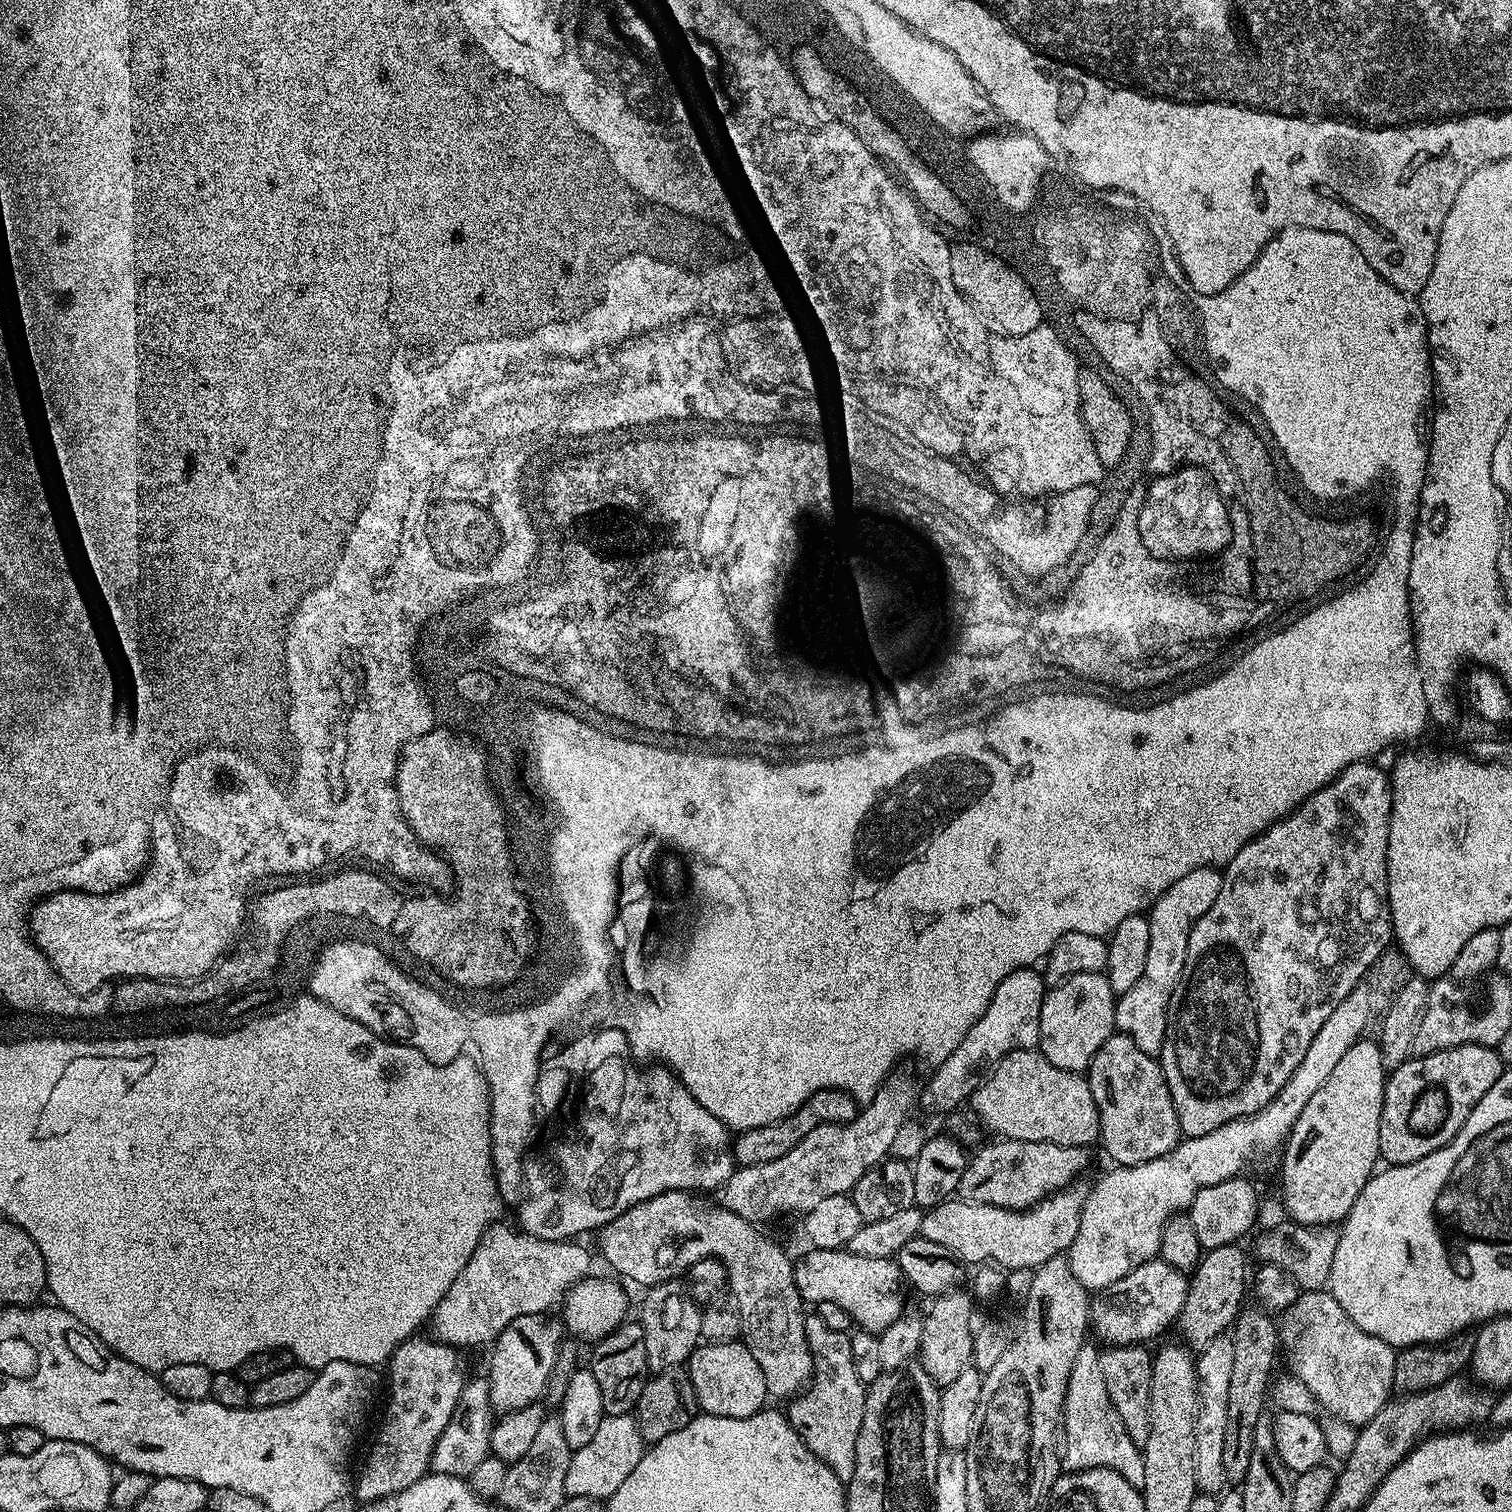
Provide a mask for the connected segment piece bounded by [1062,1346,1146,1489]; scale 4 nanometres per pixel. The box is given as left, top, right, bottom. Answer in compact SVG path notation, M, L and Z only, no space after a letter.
M1085 1346L1078 1350L1078 1358L1074 1358L1072 1363L1072 1373L1068 1379L1066 1392L1064 1394L1064 1411L1062 1413L1062 1464L1069 1472L1081 1472L1083 1468L1109 1468L1118 1474L1122 1474L1122 1478L1126 1478L1126 1482L1130 1482L1130 1486L1143 1489L1146 1482L1146 1462L1144 1461L1144 1453L1141 1445L1136 1444L1130 1438L1130 1434L1126 1434L1126 1430L1122 1426L1122 1418L1118 1418L1118 1410L1114 1410L1114 1406L1110 1402L1110 1394L1106 1394L1106 1382L1102 1382L1102 1370L1100 1369L1100 1352L1092 1349L1091 1346Z

